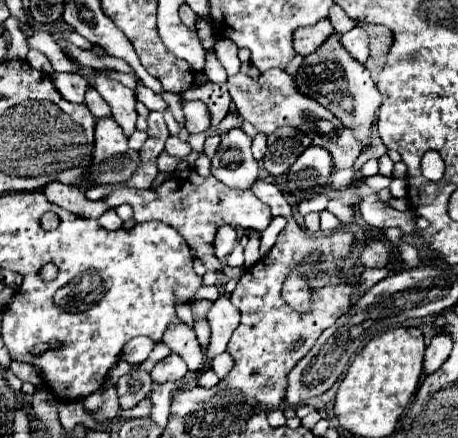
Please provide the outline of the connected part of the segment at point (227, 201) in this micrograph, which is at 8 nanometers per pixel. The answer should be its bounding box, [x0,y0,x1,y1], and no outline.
[104,168,270,278]

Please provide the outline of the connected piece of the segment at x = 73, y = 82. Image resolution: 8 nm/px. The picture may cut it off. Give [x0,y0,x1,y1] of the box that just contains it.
[54,72,88,104]

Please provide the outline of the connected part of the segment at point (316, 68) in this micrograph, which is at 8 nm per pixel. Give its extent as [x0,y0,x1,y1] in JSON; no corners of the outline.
[294,34,380,142]

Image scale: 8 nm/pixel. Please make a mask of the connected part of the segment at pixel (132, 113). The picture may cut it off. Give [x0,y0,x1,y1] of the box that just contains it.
[92,72,138,136]

